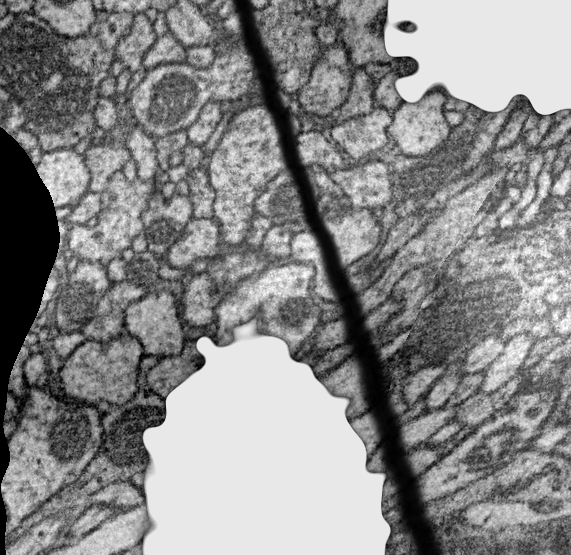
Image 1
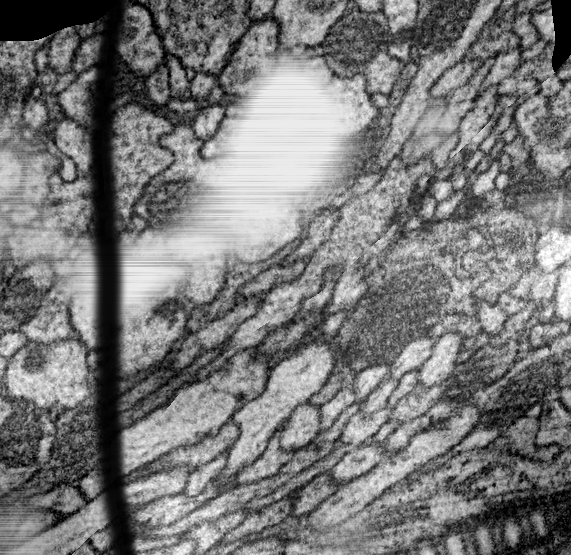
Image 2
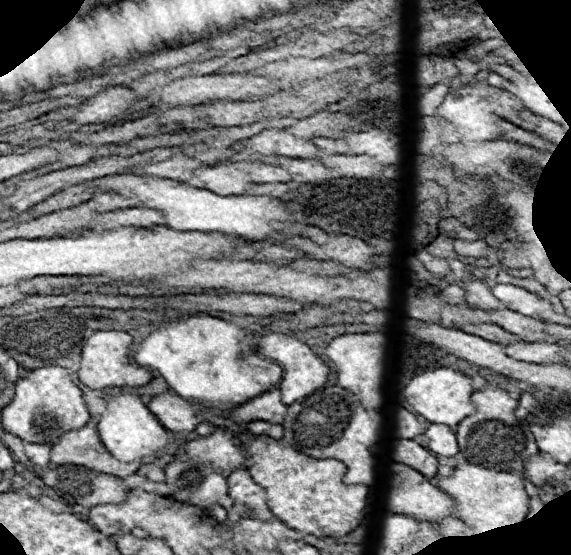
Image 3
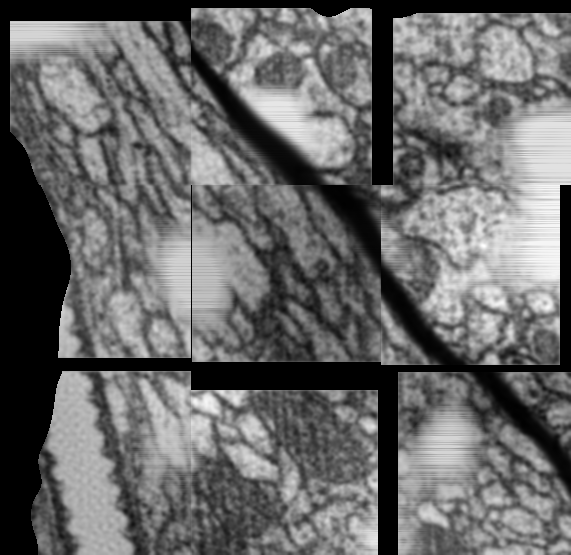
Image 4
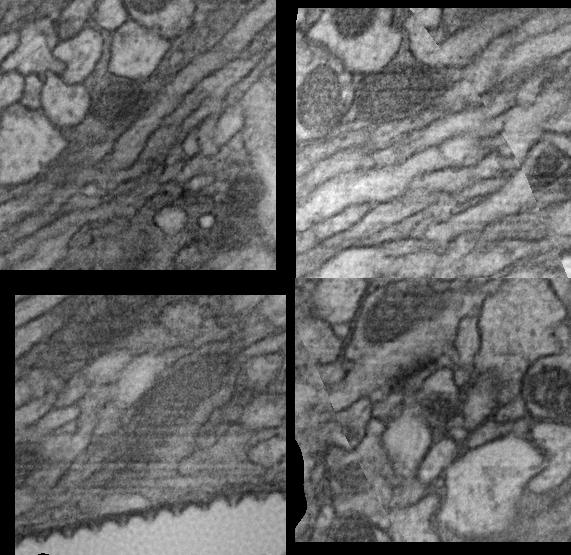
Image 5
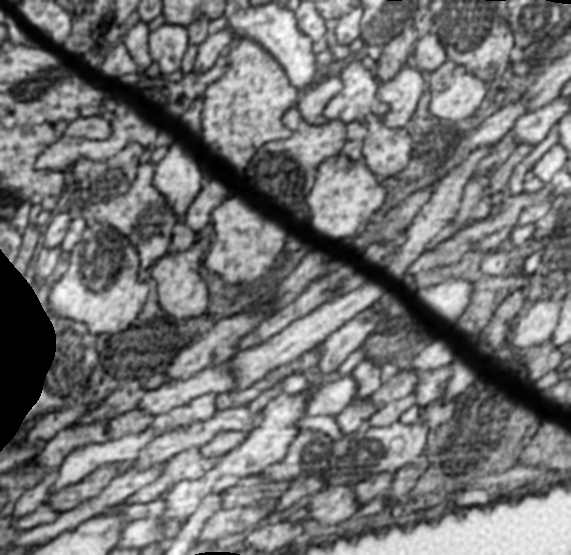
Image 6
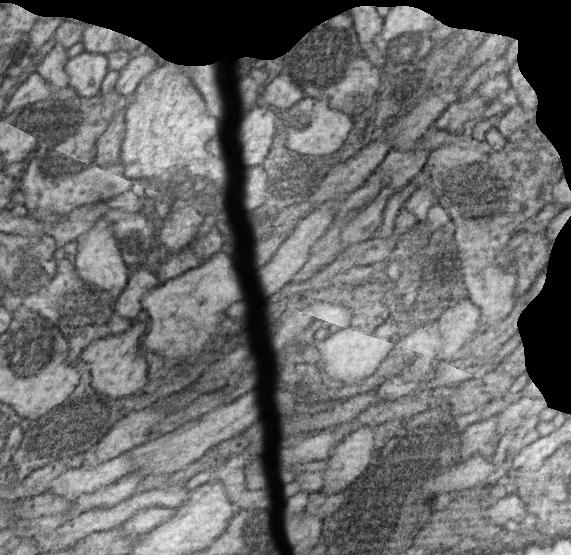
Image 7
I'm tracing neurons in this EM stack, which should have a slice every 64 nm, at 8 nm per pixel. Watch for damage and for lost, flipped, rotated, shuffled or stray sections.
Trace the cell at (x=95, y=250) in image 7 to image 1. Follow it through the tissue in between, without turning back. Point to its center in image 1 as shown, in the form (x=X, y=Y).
(x=154, y=319)

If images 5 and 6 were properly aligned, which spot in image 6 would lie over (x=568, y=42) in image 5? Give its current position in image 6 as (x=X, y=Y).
(x=335, y=323)

